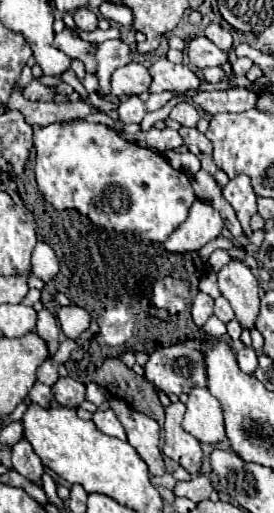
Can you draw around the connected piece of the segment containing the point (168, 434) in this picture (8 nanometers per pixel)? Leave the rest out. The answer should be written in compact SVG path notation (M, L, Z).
M171 404L169 408L165 408L165 414L167 418L163 426L163 454L179 462L189 474L197 474L201 470L203 450L199 440L181 428L185 404Z

